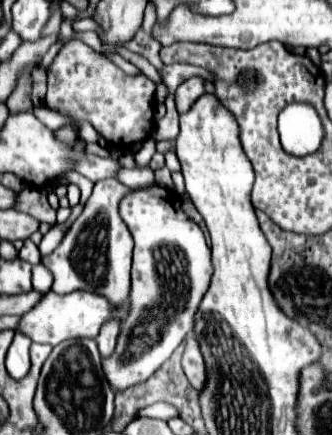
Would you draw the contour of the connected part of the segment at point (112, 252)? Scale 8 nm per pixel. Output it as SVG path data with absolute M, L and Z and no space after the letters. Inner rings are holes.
M103 179L95 183L83 213L67 229L59 247L51 255L45 255L41 259L41 263L49 267L49 271L55 277L51 291L59 295L71 293L73 289L95 291L111 299L113 305L129 297L129 287L131 287L129 269L132 264L133 238L127 225L119 219L119 211L117 211L123 191L129 191L129 189L115 179Z

